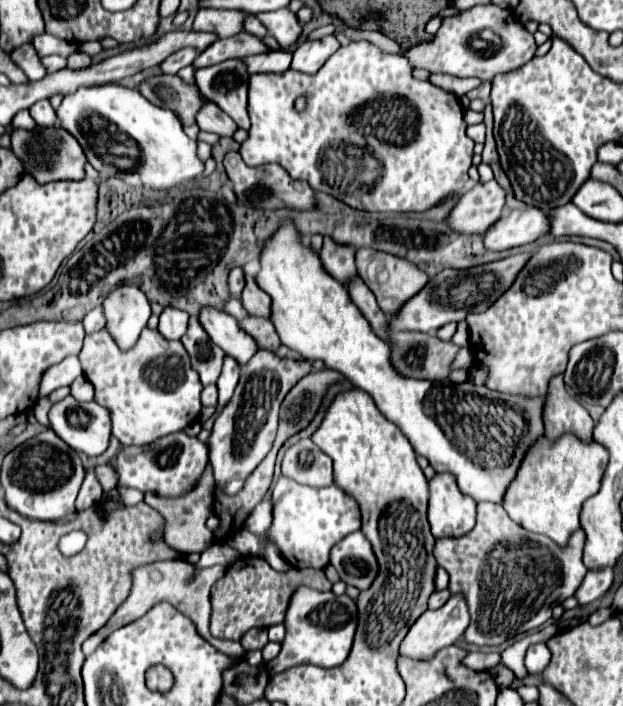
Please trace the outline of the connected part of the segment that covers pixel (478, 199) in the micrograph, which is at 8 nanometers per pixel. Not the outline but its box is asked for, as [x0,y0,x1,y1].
[446,180,504,234]

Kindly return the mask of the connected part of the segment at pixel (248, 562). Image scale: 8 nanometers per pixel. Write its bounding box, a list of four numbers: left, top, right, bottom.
[211,556,332,640]

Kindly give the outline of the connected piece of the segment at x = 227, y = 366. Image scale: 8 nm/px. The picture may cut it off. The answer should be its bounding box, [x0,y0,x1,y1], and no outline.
[216,358,240,414]

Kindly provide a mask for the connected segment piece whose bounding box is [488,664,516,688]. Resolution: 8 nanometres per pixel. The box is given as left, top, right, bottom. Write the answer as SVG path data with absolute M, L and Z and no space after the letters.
M496 666L496 668L490 668L488 670L490 674L492 674L492 678L496 680L496 684L500 686L500 688L504 688L504 686L510 686L512 684L512 680L516 680L516 676L514 676L514 672L510 670L510 668L506 668L506 666Z

